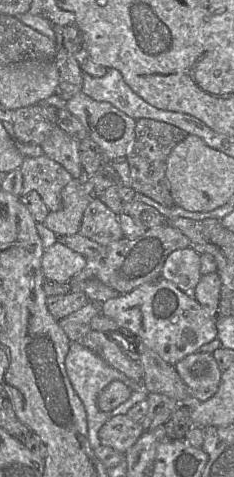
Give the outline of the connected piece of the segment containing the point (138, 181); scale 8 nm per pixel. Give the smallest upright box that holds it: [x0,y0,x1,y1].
[126,118,188,207]

